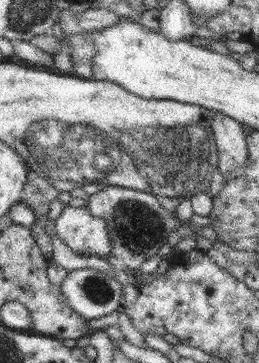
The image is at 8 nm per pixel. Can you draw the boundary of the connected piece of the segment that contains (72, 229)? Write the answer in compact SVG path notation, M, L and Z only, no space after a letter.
M64 205L53 225L60 242L80 256L96 255L104 259L109 256L104 255L109 252L104 221L94 218L85 206Z

